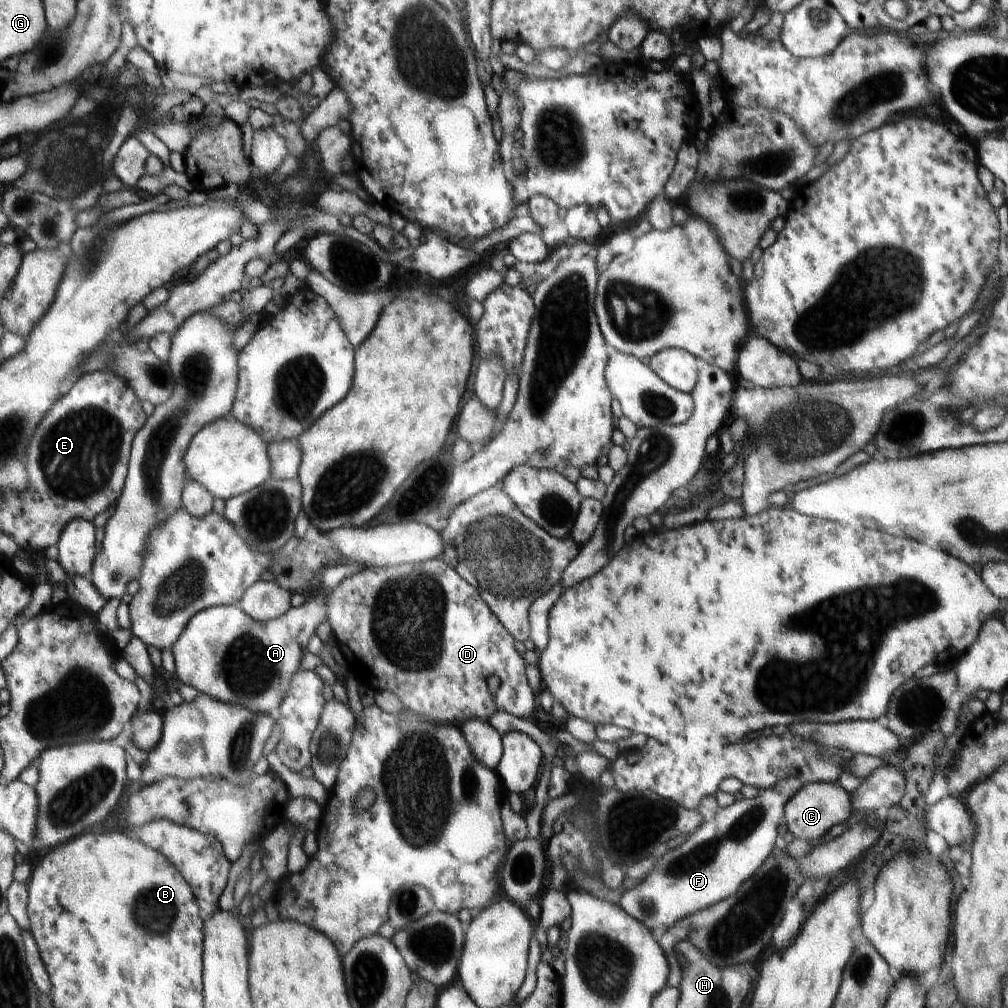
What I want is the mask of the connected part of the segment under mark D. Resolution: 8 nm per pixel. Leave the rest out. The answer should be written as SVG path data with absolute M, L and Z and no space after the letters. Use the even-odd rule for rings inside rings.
M439 559L428 560L428 562L408 564L403 563L400 566L370 566L370 568L364 568L362 572L356 572L356 574L350 574L346 576L336 588L333 588L325 594L326 602L328 602L328 624L332 628L333 638L335 639L337 649L339 649L346 660L345 668L360 684L376 684L376 688L384 688L388 692L392 692L394 696L398 696L404 708L412 710L415 714L424 716L426 720L430 722L436 722L436 724L454 724L459 726L466 721L470 721L472 718L480 718L480 720L487 720L498 710L494 709L494 706L508 712L519 719L529 718L537 711L536 694L532 691L532 688L528 685L525 674L525 662L523 658L518 654L514 646L514 638L504 629L504 626L496 618L496 614L490 610L490 606L482 600L482 596L478 594L474 589L454 568L451 568L448 564L445 564ZM426 662L432 662L430 668L426 668ZM422 674L430 680L428 682L428 692L426 692L426 682L420 682Z

